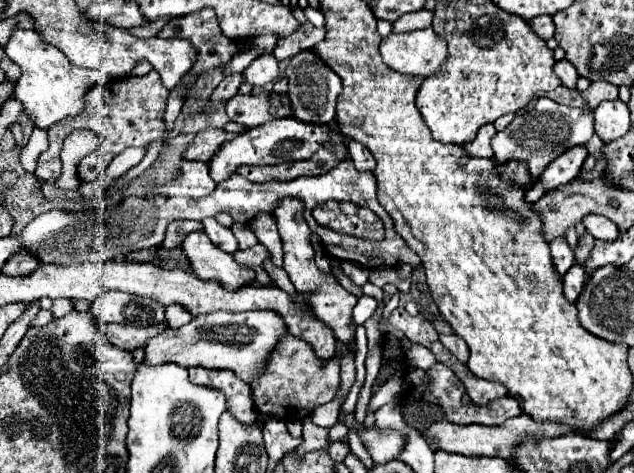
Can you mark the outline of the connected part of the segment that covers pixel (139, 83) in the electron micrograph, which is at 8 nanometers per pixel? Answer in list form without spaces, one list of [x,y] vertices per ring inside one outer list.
[[[148,72],[146,76],[140,78],[118,78],[106,86],[98,86],[86,92],[84,100],[86,100],[86,110],[76,116],[76,118],[66,118],[58,124],[54,124],[48,130],[48,150],[42,152],[38,156],[38,168],[36,168],[36,176],[40,180],[56,180],[62,172],[62,160],[60,160],[60,150],[62,150],[62,142],[66,140],[66,136],[74,130],[92,130],[98,138],[100,144],[96,150],[92,150],[88,156],[82,158],[82,162],[78,164],[78,178],[82,182],[92,182],[96,180],[112,162],[114,156],[118,156],[120,152],[124,152],[126,148],[132,146],[140,146],[140,148],[148,148],[152,142],[160,140],[166,132],[166,124],[164,124],[164,110],[166,110],[166,100],[168,100],[168,90],[162,86],[158,72]]]

